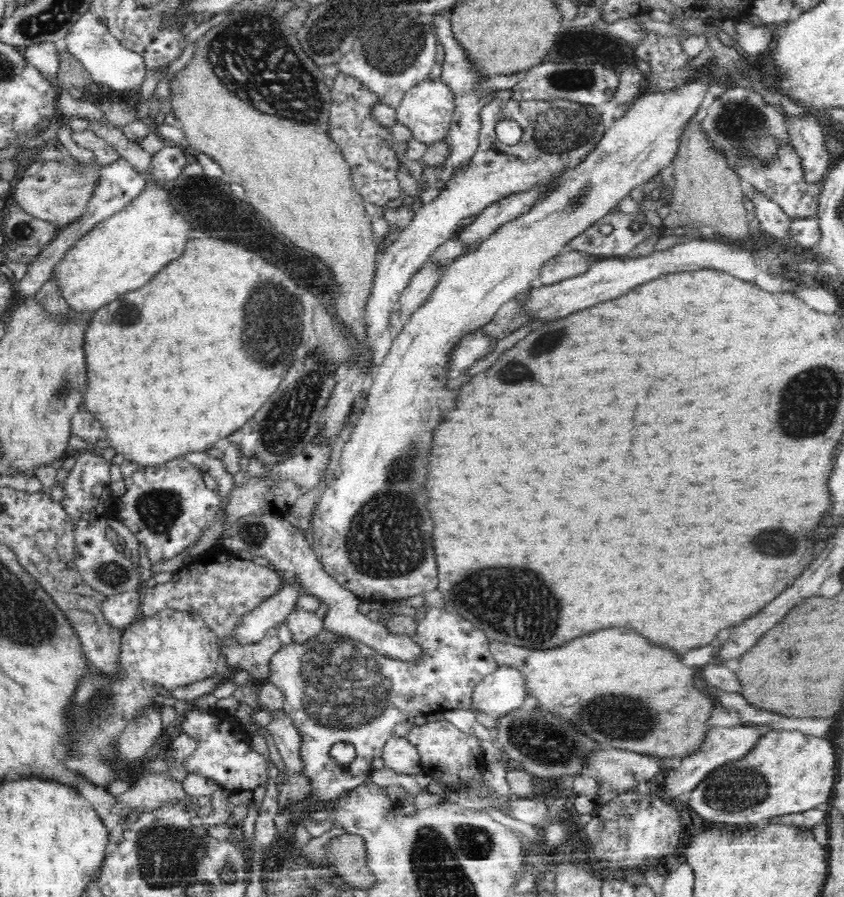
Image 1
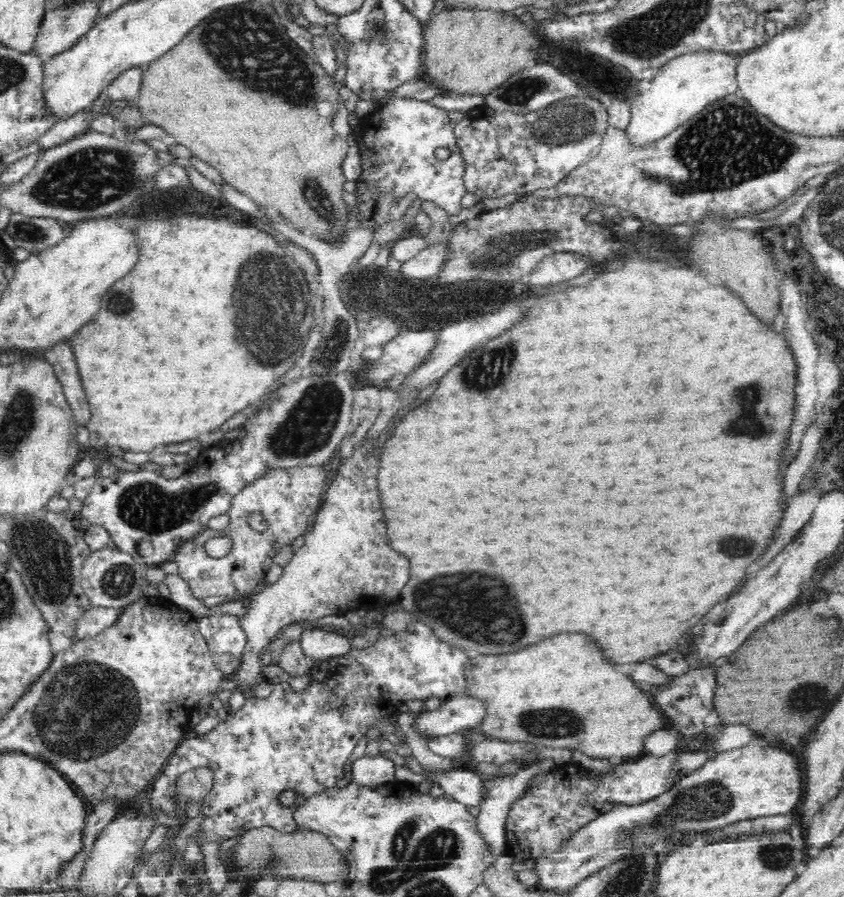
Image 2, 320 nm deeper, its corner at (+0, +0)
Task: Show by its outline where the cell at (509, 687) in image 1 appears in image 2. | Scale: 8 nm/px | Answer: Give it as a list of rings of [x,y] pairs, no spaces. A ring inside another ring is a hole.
[[[462,695],[444,701],[436,710],[415,715],[413,727],[427,736],[477,730],[488,716],[486,701]]]

